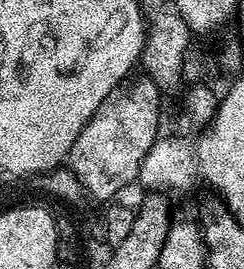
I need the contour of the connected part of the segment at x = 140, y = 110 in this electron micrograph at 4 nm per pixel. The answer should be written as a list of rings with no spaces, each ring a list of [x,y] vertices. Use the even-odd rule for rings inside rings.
[[[136,74],[131,78],[123,80],[106,98],[102,98],[102,106],[94,110],[90,122],[82,126],[82,134],[74,138],[74,146],[68,151],[67,163],[71,172],[77,176],[83,191],[90,197],[97,196],[103,202],[111,201],[127,184],[136,184],[142,162],[146,154],[157,142],[160,132],[160,89],[147,74]]]

